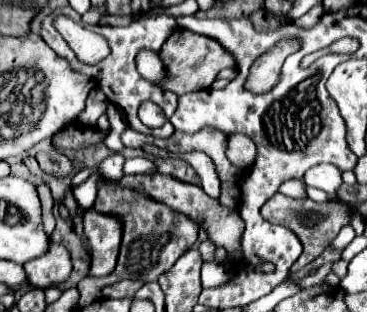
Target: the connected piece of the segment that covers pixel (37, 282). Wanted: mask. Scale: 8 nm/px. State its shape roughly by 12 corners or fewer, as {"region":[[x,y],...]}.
{"region":[[51,241],[23,265],[27,281],[47,289],[71,273],[69,251]]}

